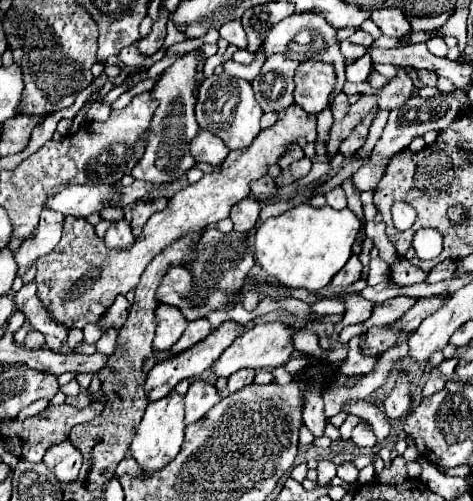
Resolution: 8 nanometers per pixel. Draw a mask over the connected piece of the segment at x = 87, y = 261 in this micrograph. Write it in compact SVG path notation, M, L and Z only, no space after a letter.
M290 105L282 119L274 127L262 131L248 149L232 151L222 163L220 173L206 173L198 183L188 185L172 199L168 199L166 209L148 219L140 237L136 237L136 241L132 243L132 249L108 249L104 245L104 239L96 235L94 225L86 223L82 217L66 217L60 243L56 245L56 249L52 249L52 253L40 257L36 263L38 299L48 315L68 329L84 329L86 323L96 325L96 321L104 317L118 295L126 295L138 285L142 271L156 253L160 253L166 245L170 245L184 233L198 231L206 225L226 219L230 215L230 207L250 193L250 181L260 179L264 173L268 173L268 167L276 165L286 147L290 143L296 143L300 137L304 137L307 142L314 142L316 117L306 115L298 105Z

